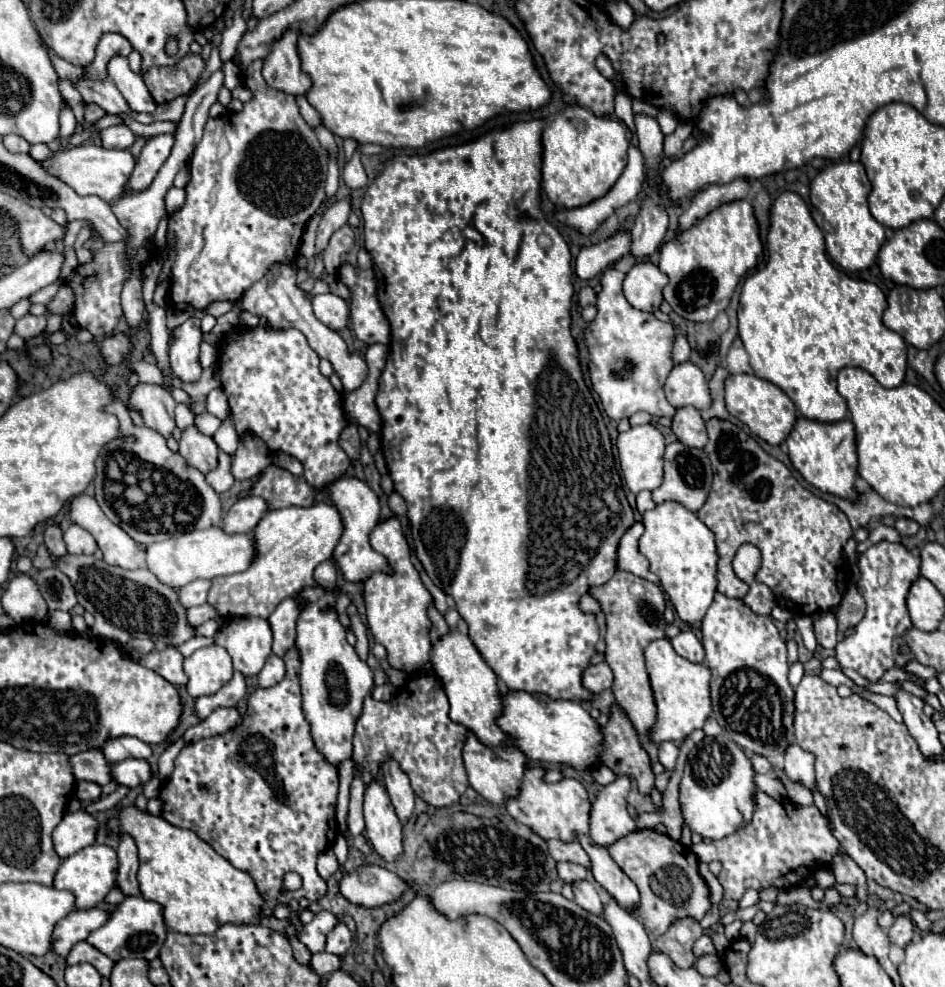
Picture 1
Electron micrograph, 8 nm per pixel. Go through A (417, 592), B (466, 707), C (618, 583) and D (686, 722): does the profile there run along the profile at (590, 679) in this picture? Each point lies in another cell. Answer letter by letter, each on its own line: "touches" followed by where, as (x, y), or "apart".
A: apart
B: apart
C: touches (611, 671)
D: apart

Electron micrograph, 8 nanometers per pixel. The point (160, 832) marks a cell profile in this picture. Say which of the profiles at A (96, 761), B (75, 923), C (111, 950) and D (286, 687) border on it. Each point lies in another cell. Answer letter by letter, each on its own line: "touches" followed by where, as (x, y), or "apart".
A: apart
B: apart
C: touches (161, 909)
D: touches (220, 856)

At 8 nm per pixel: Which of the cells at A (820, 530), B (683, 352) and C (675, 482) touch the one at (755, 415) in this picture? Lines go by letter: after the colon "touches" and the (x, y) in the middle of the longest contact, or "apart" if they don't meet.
A: touches (744, 427)
B: apart
C: apart

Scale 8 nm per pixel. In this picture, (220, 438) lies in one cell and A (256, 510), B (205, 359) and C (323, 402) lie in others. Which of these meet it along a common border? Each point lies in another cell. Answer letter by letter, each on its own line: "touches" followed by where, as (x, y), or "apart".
A: apart
B: apart
C: touches (234, 425)

